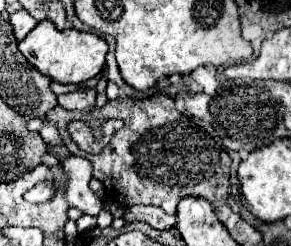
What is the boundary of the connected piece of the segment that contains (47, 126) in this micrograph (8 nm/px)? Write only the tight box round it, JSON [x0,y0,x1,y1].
[40,122,62,144]

